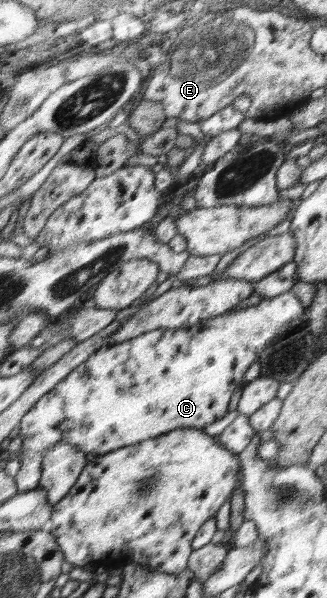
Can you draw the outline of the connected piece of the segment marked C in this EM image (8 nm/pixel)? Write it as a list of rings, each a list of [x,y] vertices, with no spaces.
[[[289,291],[275,298],[263,299],[258,305],[198,322],[197,325],[181,329],[157,329],[117,343],[114,347],[101,348],[36,402],[35,408],[22,419],[20,434],[24,436],[24,443],[18,458],[21,468],[16,476],[20,492],[41,488],[46,453],[60,442],[70,442],[87,454],[104,455],[175,429],[204,429],[219,420],[228,411],[231,392],[241,385],[243,374],[253,364],[253,360],[261,356],[265,344],[277,336],[279,328],[301,314],[301,302],[295,293]]]

